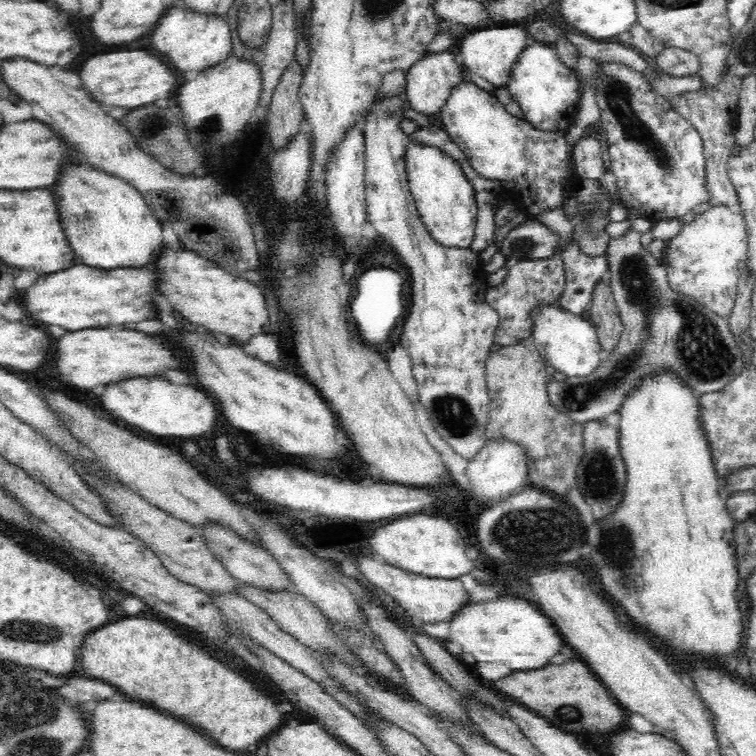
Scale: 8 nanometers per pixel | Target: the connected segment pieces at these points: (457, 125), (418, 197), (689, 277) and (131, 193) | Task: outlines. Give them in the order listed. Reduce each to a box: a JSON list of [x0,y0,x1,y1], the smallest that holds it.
[[437,79,581,218],[406,142,476,248],[659,202,748,317],[49,164,163,270]]

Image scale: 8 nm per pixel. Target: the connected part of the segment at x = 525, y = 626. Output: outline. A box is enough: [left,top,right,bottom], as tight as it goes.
[443,596,564,671]

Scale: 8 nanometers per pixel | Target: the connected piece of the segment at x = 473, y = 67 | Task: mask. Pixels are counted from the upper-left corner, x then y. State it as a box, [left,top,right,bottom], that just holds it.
[458,26,528,87]

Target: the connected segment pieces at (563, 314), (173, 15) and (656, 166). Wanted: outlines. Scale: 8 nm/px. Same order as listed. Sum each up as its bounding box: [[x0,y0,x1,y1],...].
[[530,301,603,377],[148,6,233,79],[595,62,711,222]]

